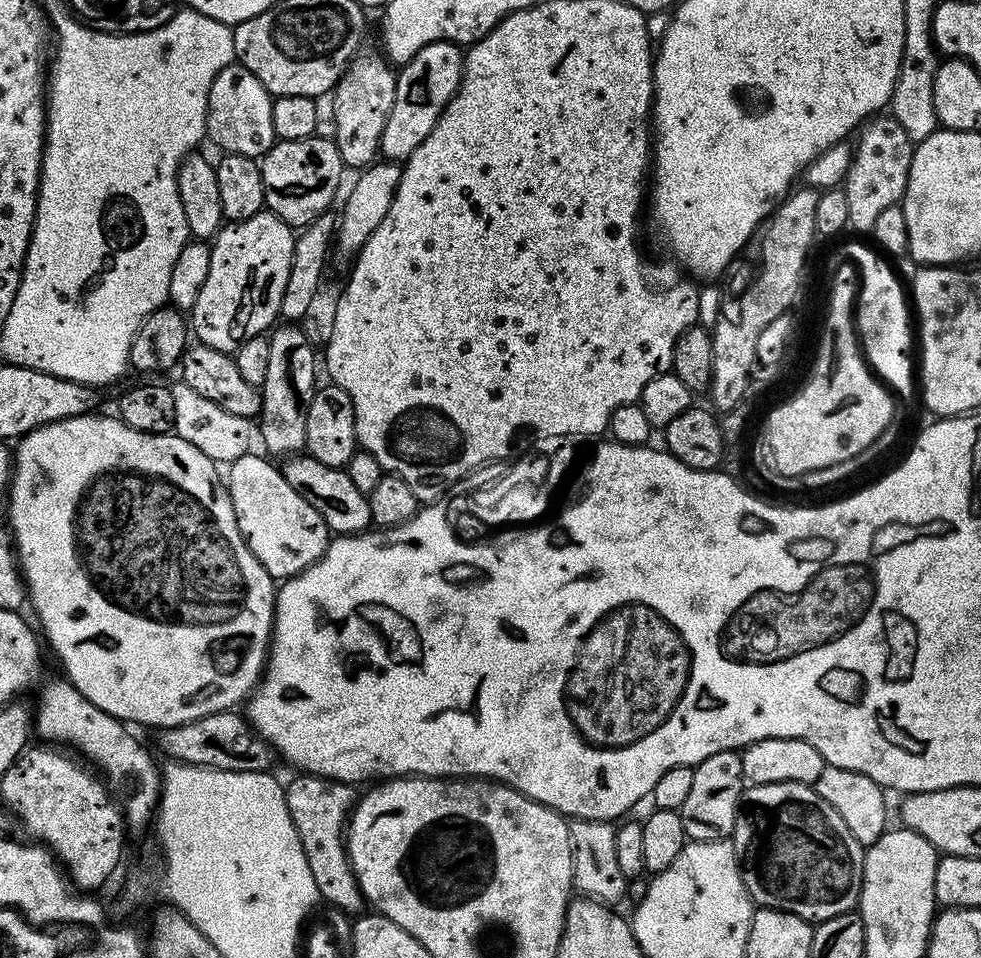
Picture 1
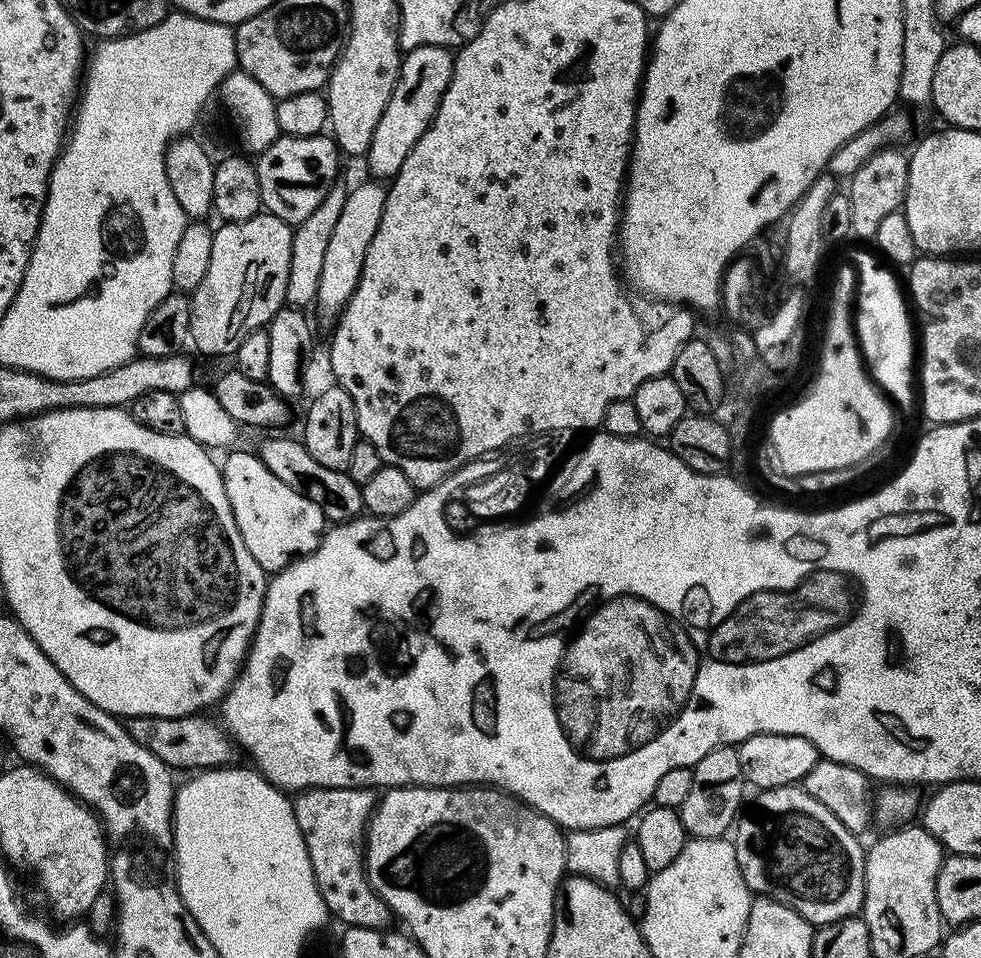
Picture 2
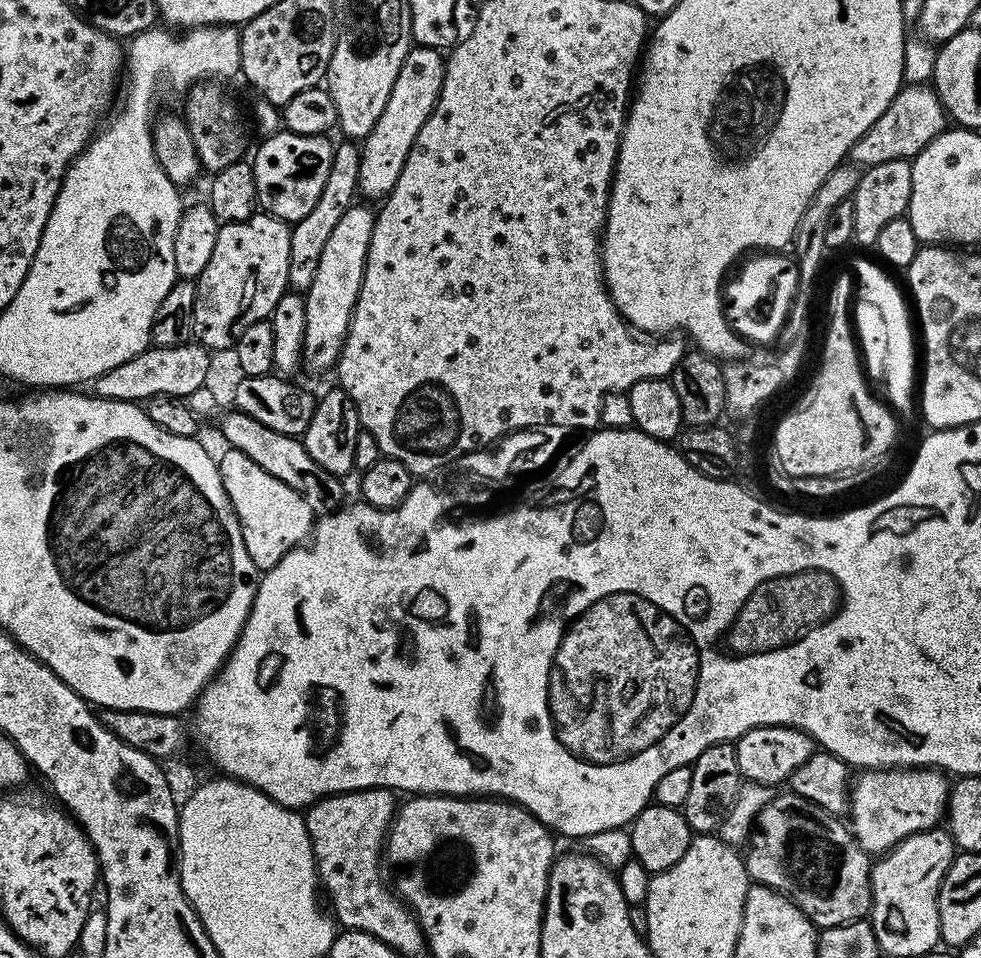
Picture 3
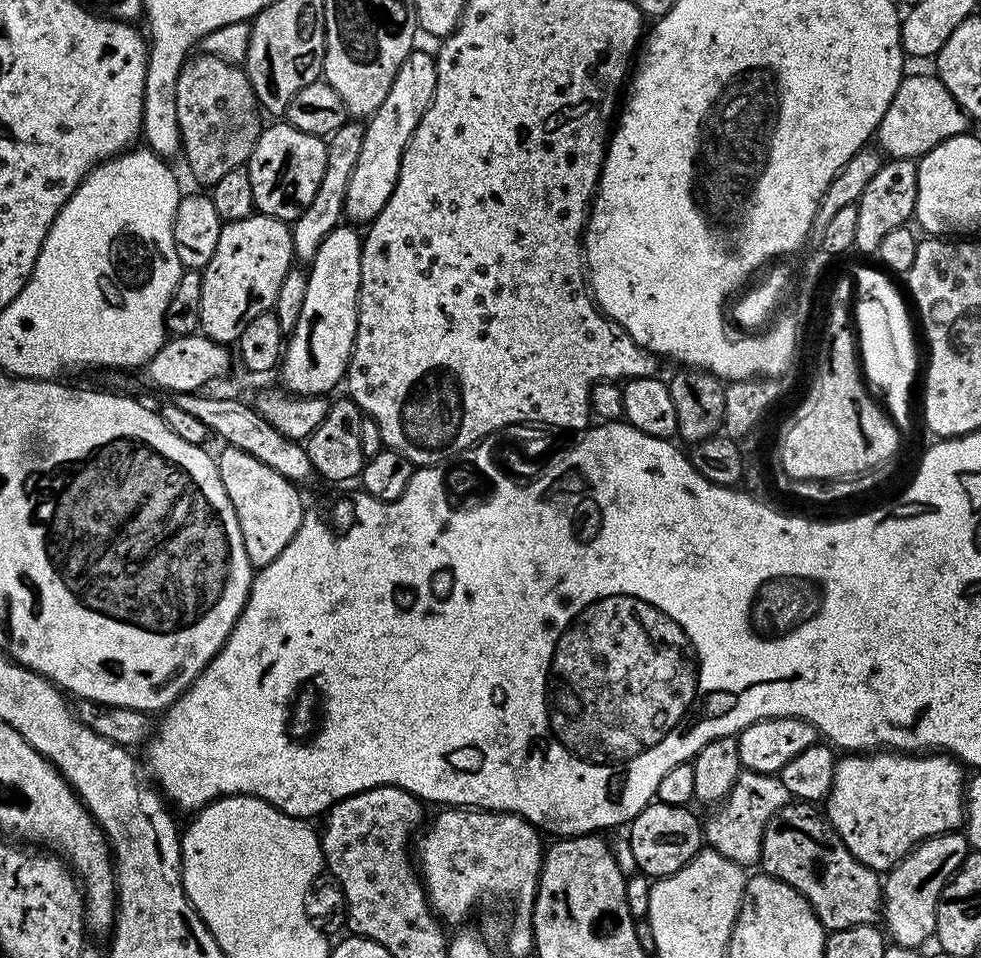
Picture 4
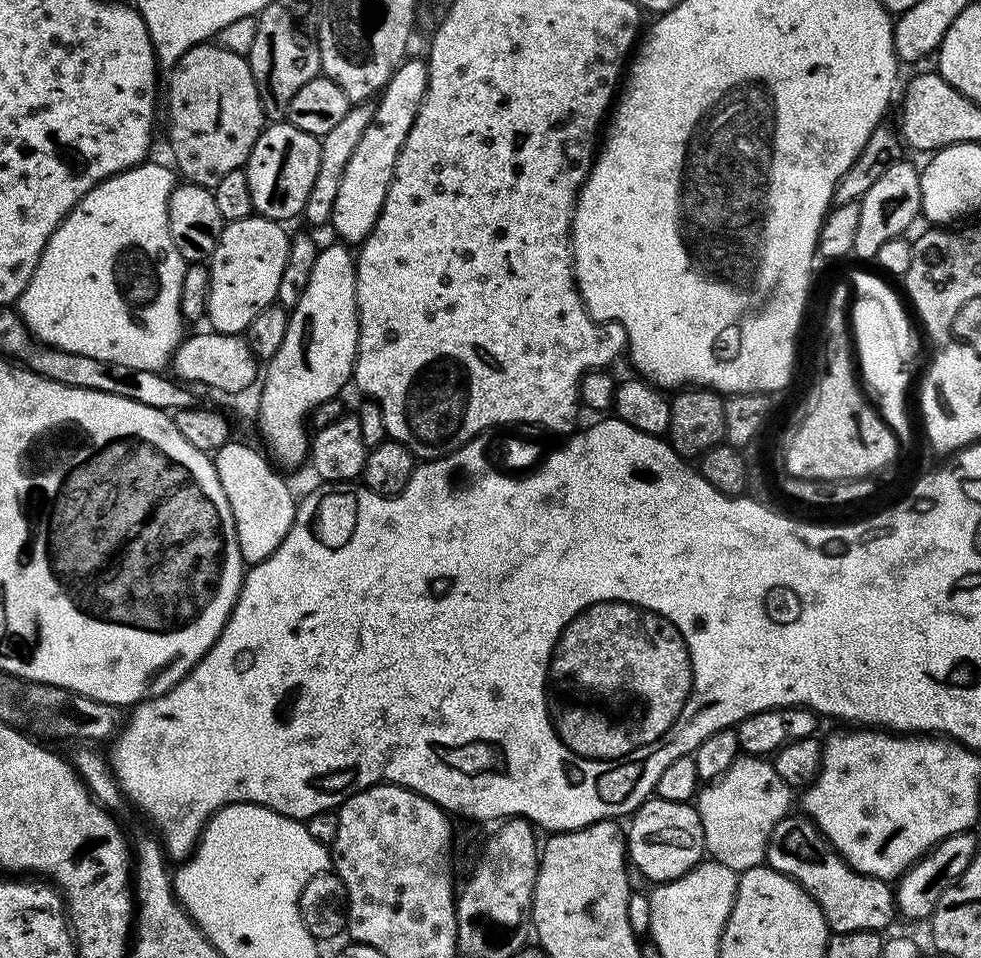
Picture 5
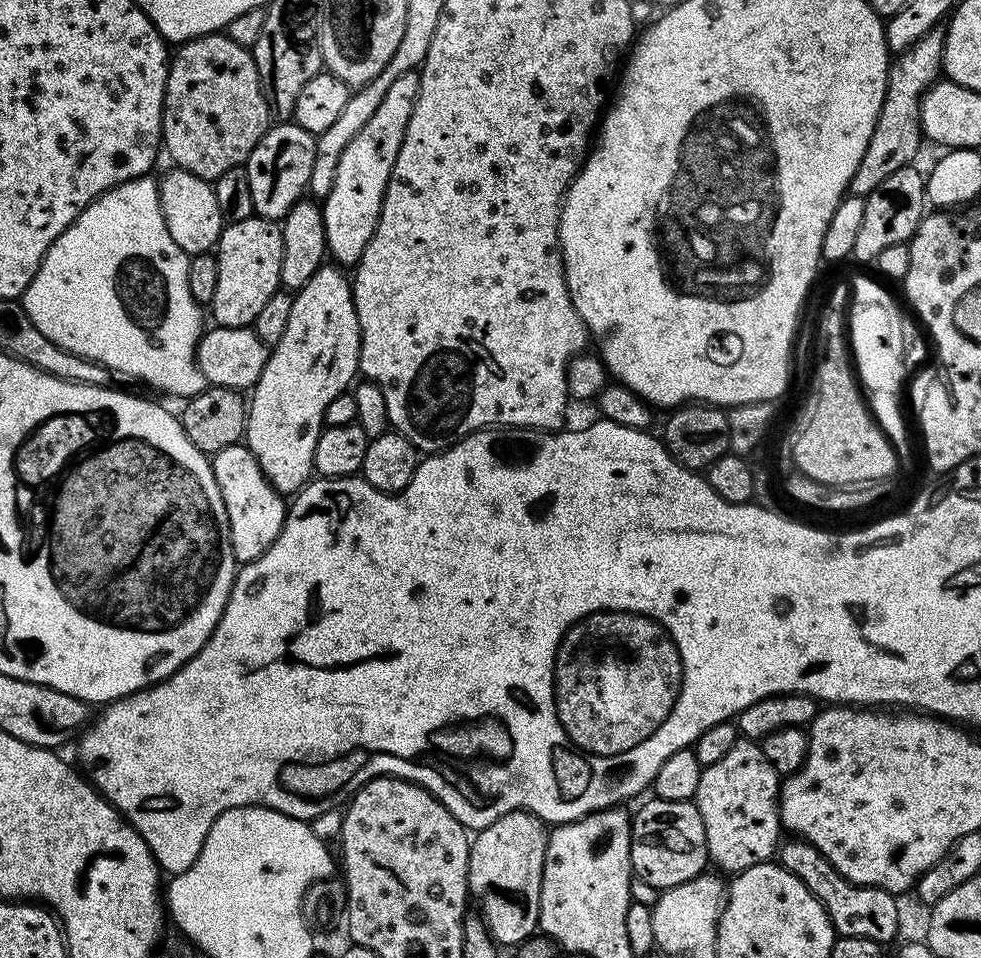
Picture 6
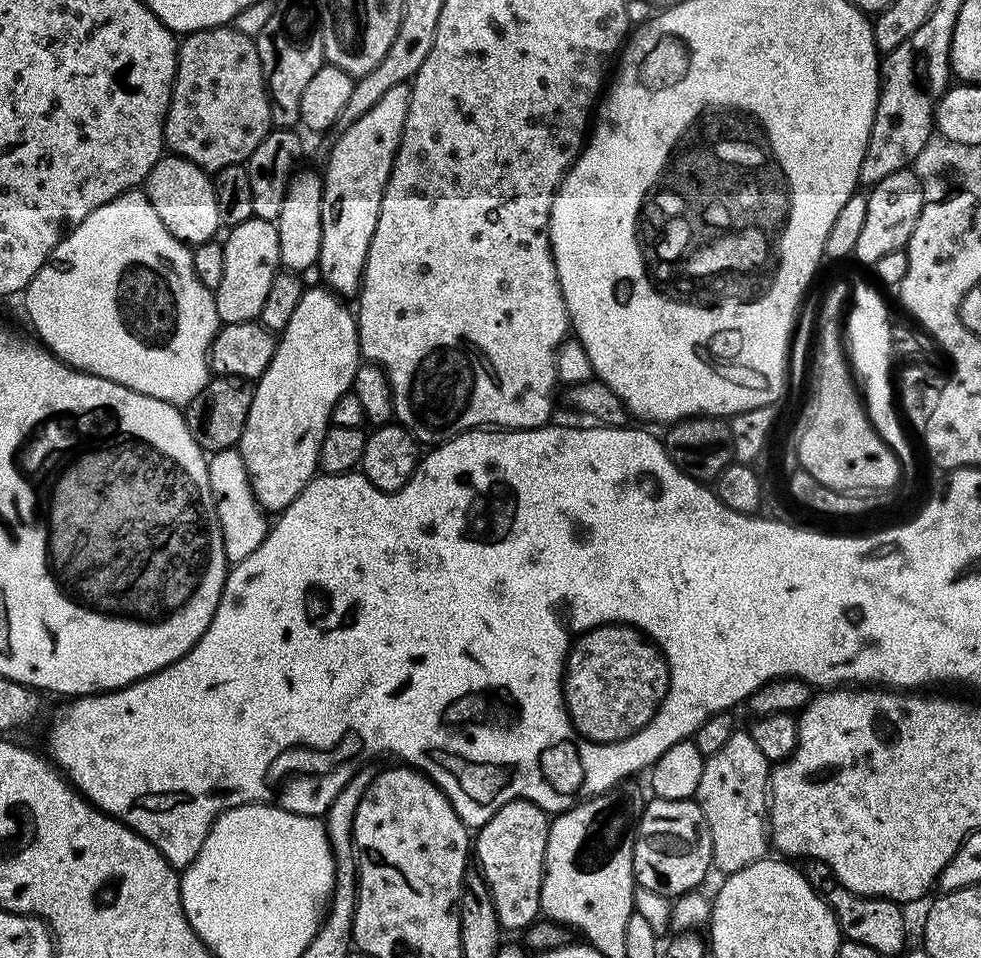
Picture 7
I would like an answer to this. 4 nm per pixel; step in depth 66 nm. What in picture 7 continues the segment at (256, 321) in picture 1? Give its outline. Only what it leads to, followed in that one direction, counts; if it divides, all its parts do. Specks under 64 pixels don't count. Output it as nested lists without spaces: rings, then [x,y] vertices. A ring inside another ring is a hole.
[[[255,218],[231,225],[227,229],[228,237],[223,237],[226,263],[222,282],[214,290],[216,309],[221,325],[234,322],[256,320],[262,306],[266,303],[266,293],[270,291],[270,282],[274,282],[276,273],[281,271],[278,234],[275,223],[271,220]]]

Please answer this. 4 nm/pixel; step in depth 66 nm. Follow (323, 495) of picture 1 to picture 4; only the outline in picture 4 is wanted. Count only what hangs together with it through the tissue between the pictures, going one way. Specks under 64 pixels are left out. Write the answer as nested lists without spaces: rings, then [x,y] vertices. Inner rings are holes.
[[[203,391],[175,393],[174,403],[194,414],[194,418],[206,422],[209,433],[213,437],[221,436],[223,443],[230,448],[237,448],[270,466],[270,470],[278,470],[282,478],[291,480],[293,484],[303,485],[303,480],[313,479],[312,463],[308,457],[308,449],[303,443],[284,436],[251,403],[243,404],[240,400],[231,400],[228,396],[204,396]]]

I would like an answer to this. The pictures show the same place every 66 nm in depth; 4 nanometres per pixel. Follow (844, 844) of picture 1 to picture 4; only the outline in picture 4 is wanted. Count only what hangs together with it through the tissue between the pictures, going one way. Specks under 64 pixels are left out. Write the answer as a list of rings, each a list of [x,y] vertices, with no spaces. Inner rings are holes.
[[[791,802],[773,814],[762,838],[759,867],[767,875],[794,886],[810,902],[828,932],[876,924],[884,902],[881,877],[846,850],[832,823],[816,808],[808,802]]]

